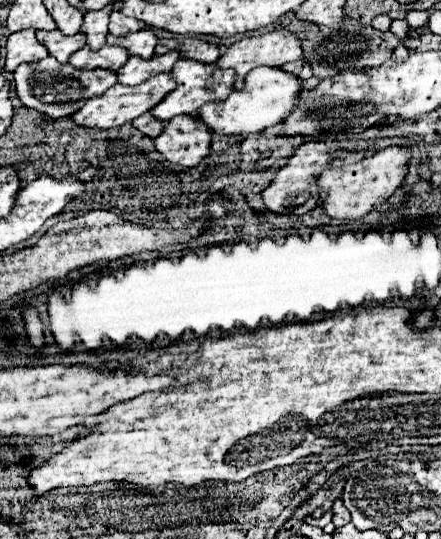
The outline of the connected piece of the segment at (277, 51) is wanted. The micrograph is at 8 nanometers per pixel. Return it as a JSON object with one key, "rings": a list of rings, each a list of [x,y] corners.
{"rings":[[[288,29],[264,33],[258,37],[246,37],[226,49],[226,53],[216,61],[218,67],[232,67],[238,73],[234,89],[244,87],[246,75],[260,65],[282,67],[288,61],[302,59],[302,45],[294,33]]]}

